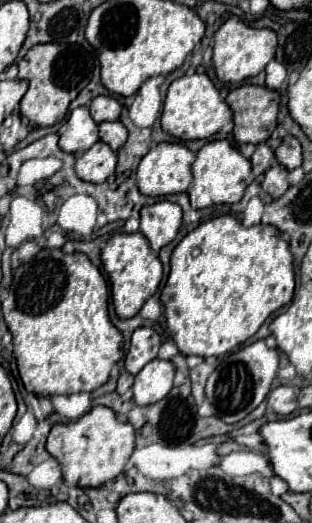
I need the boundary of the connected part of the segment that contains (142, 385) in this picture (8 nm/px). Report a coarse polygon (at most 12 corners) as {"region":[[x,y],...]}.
{"region":[[149,361],[133,383],[133,401],[151,405],[173,387],[173,363]]}

